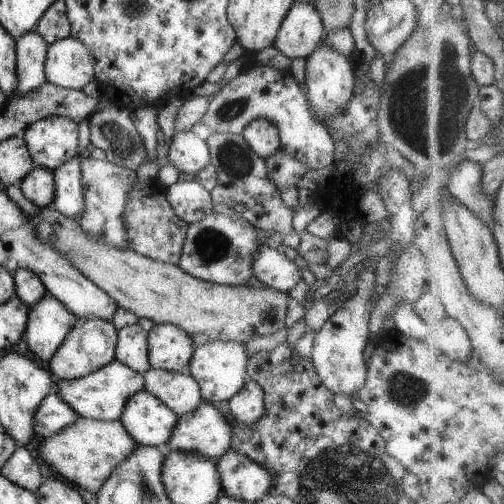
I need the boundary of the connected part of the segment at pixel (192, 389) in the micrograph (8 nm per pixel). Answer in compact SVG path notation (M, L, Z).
M148 369L144 374L144 386L157 399L170 407L177 416L197 410L204 402L200 385L192 375Z

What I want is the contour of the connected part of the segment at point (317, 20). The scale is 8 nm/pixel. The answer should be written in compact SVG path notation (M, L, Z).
M300 1L289 8L273 45L292 60L308 58L325 35L326 30L316 7Z

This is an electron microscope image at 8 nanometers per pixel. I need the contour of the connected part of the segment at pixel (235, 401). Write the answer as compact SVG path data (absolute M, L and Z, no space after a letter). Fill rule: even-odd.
M248 378L244 386L228 400L230 412L242 426L250 426L257 422L263 413L263 388L254 380Z

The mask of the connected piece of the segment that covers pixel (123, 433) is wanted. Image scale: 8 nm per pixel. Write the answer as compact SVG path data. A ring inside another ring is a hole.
M78 417L72 424L44 438L39 447L39 454L54 474L57 473L72 486L97 493L101 484L111 475L112 469L137 446L138 442L128 434L120 419L99 421Z

